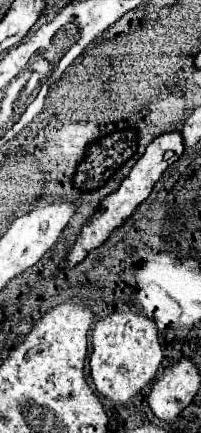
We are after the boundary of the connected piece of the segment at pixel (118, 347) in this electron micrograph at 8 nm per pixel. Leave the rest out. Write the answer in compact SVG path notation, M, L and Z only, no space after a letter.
M115 312L95 322L91 344L91 380L95 384L97 394L111 402L127 404L133 396L137 396L145 386L155 380L163 360L155 322L135 312Z

